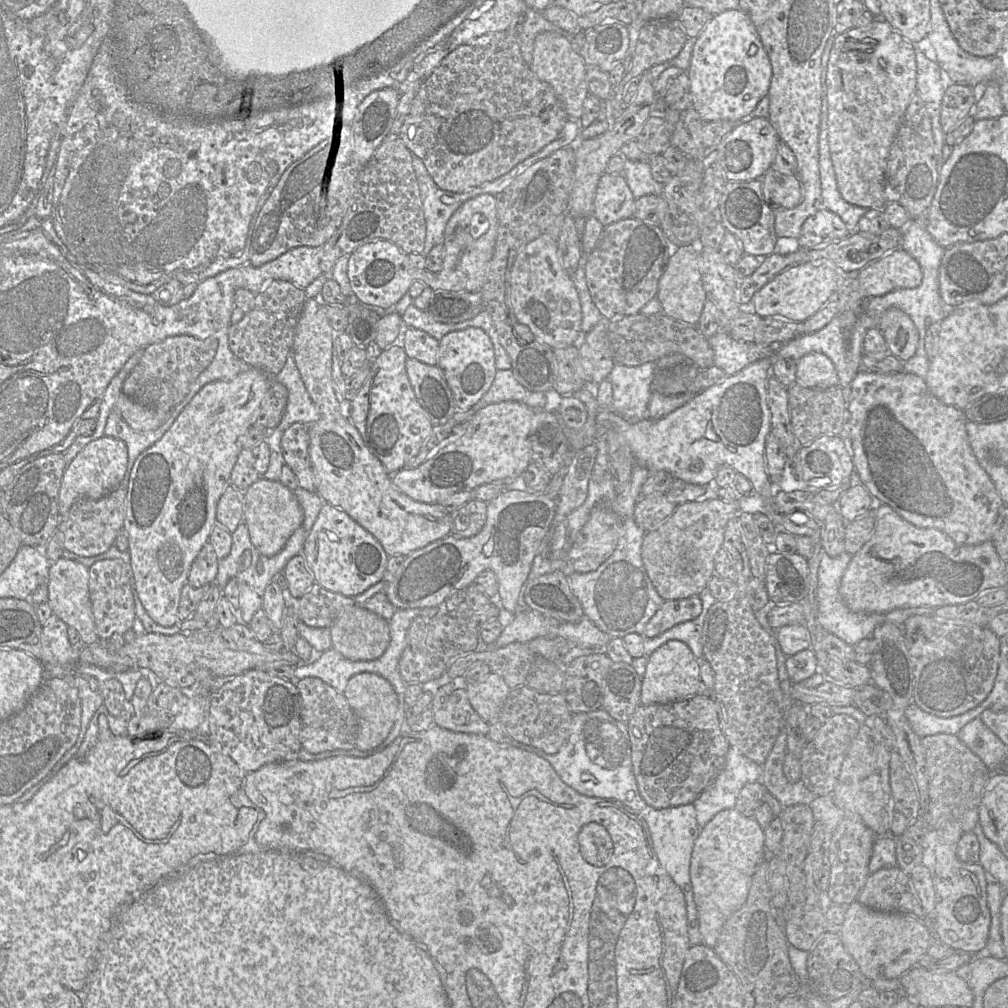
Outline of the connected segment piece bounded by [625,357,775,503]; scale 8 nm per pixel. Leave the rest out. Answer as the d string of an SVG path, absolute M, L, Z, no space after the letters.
M768 357L748 365L738 373L702 391L661 419L652 420L646 417L631 423L625 432L625 438L636 462L645 465L650 471L666 470L675 479L703 486L713 484L715 474L720 467L729 466L749 480L752 492L769 503L775 493L775 486L768 477L764 454L766 437L771 432L767 386L773 361L774 358Z

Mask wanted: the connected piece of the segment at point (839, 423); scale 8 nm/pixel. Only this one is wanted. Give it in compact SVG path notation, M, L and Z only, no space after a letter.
M795 382L788 388L791 430L800 448L810 444L822 435L841 435L849 394L849 386L844 388L836 386L820 390L802 387Z

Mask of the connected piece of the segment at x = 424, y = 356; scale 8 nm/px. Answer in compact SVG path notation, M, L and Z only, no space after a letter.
M405 327L393 345L402 346L408 358L416 359L429 365L437 365L439 342L423 330Z

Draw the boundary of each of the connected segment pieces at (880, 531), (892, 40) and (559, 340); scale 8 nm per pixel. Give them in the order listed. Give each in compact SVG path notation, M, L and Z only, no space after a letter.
M882 503L876 512L876 526L868 540L863 547L853 555L848 564L840 584L840 594L848 606L854 612L858 613L885 613L898 608L907 608L912 606L926 606L926 607L941 607L946 605L962 604L971 600L975 600L982 593L994 590L997 588L1005 588L1006 585L1006 569L1001 561L992 540L988 540L976 545L961 545L956 543L946 533L934 528L919 528L903 519L896 513L889 505Z
M873 21L864 28L851 28L850 30L839 34L834 40L827 64L827 70L825 72L825 86L830 103L830 111L826 120L826 143L829 150L830 159L833 164L838 190L842 198L849 204L867 209L883 209L887 204L884 189L885 171L890 147L896 136L909 101L911 97L916 94L916 58L914 44L903 38L897 31L892 29L887 22Z
M542 234L528 242L517 254L512 268L511 305L517 320L528 326L534 336L552 349L571 345L580 348L580 341L585 336L582 332L582 309L579 294L571 274L562 265L558 246L549 234Z

